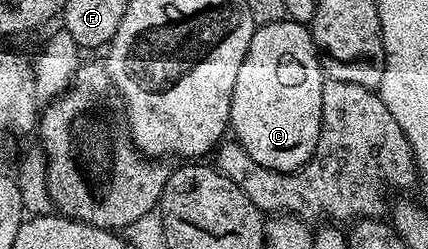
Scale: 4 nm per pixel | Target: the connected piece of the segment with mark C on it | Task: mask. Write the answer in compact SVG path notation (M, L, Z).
M290 20L258 27L245 52L245 60L241 60L237 84L233 84L229 130L234 141L239 142L241 148L245 148L245 152L249 152L249 156L253 156L253 160L265 168L279 174L299 170L315 155L319 143L324 81L325 70L321 65L321 55L315 49L308 27Z

